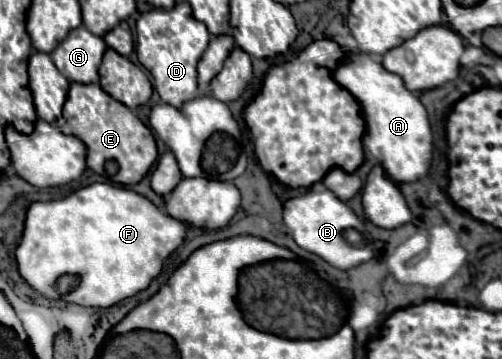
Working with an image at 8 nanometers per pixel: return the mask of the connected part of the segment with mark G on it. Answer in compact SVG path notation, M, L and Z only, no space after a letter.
M83 25L73 29L63 43L51 53L55 67L69 81L75 83L99 83L99 65L107 43L93 35Z

